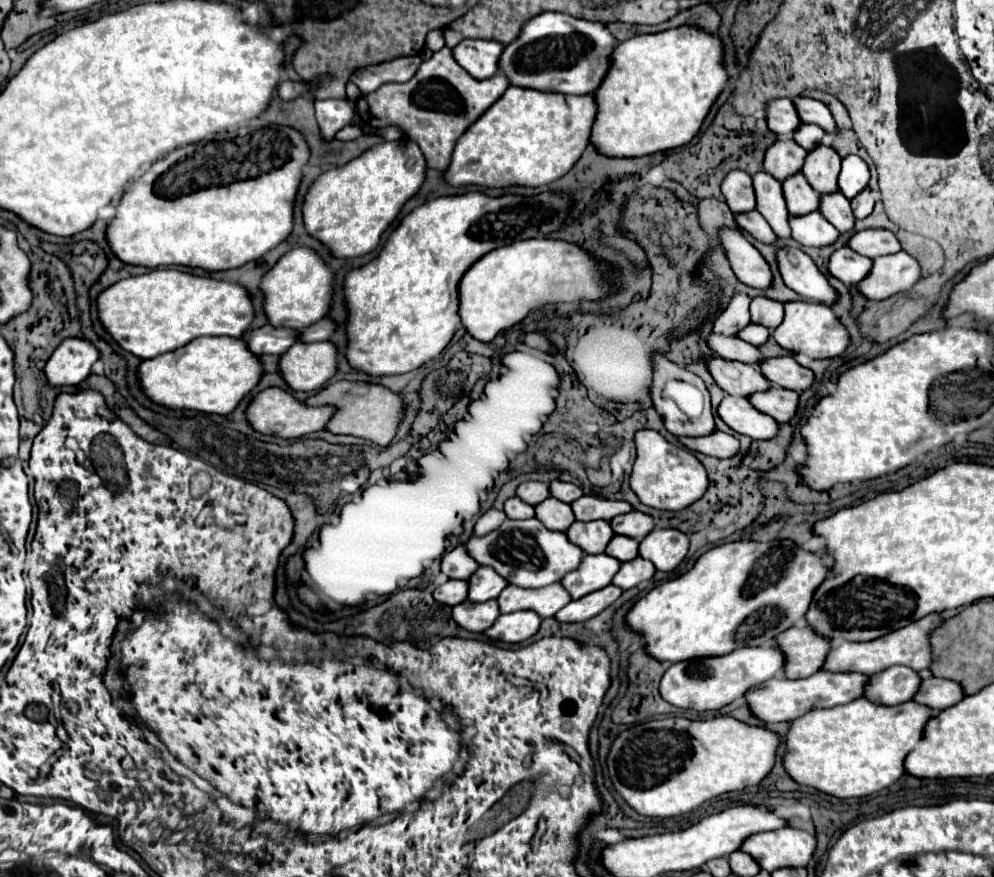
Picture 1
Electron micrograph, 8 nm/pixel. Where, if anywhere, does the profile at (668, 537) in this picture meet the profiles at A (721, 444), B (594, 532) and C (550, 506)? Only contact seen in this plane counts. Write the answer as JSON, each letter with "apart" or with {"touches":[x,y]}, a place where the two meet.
{"A":"apart","B":"apart","C":"apart"}

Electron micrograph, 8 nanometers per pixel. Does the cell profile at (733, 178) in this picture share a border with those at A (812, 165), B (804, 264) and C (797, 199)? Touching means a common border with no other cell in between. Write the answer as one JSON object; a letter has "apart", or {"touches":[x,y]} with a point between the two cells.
{"A":"apart","B":"apart","C":"apart"}

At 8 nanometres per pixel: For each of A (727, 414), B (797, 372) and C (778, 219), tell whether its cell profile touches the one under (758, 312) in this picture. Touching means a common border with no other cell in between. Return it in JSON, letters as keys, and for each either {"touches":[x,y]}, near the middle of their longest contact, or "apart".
{"A":"apart","B":"apart","C":"apart"}

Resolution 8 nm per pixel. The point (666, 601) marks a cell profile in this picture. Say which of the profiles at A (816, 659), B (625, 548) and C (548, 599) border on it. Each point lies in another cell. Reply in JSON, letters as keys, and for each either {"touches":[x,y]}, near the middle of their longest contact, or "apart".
{"A":{"touches":[785,630]},"B":"apart","C":"apart"}

